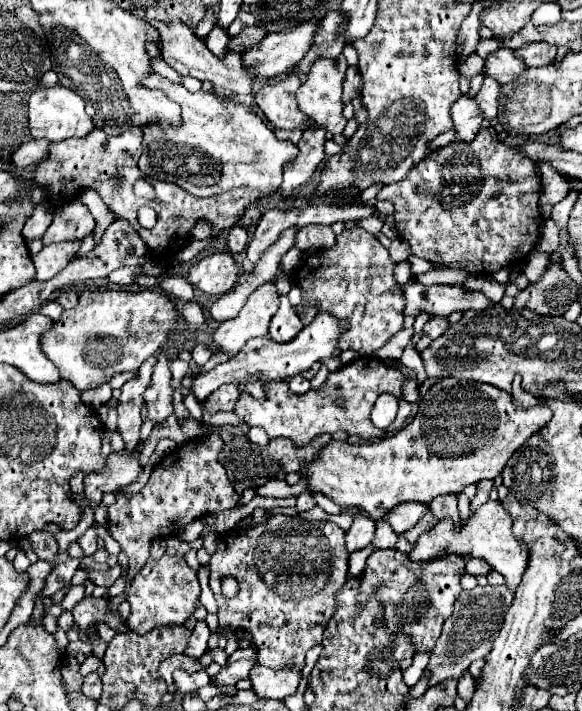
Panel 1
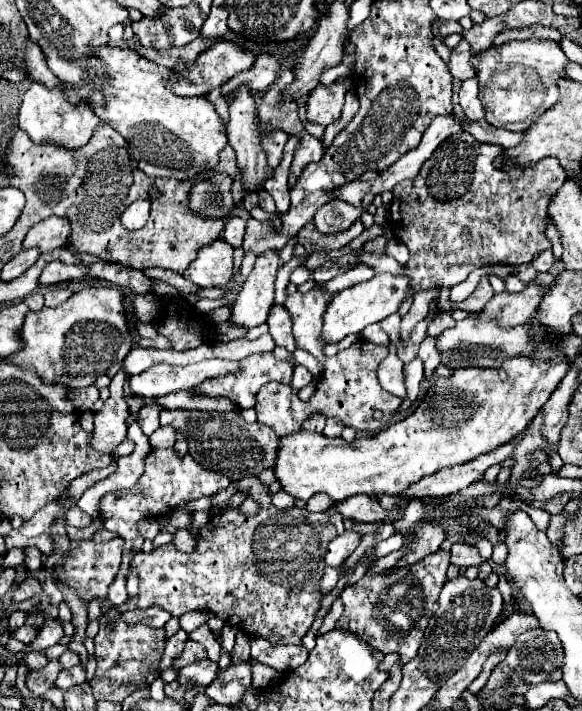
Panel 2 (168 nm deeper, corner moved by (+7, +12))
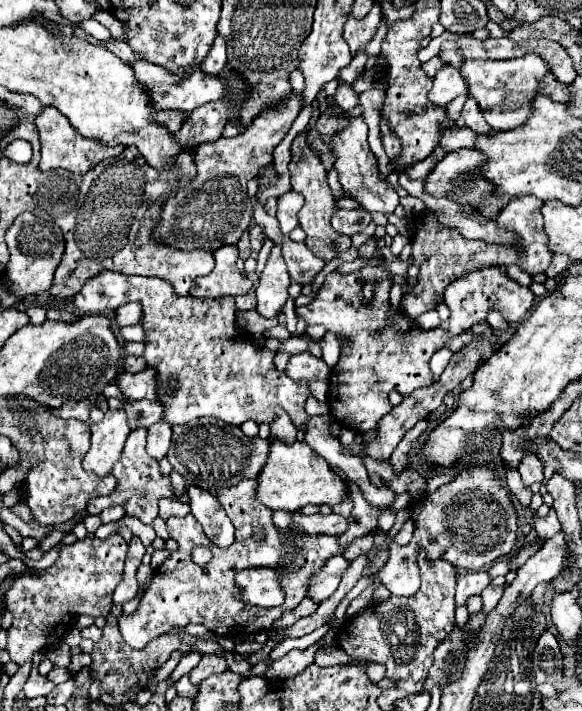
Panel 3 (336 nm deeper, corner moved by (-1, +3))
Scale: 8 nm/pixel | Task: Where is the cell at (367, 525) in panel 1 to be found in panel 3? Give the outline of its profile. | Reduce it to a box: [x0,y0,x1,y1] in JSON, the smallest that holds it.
[308,555,350,603]

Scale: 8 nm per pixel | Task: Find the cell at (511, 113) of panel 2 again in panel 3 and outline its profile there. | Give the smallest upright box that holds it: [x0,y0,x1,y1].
[460,55,548,129]

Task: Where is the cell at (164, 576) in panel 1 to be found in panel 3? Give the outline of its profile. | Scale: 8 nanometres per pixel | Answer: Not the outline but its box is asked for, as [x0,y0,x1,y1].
[118,479,340,649]

